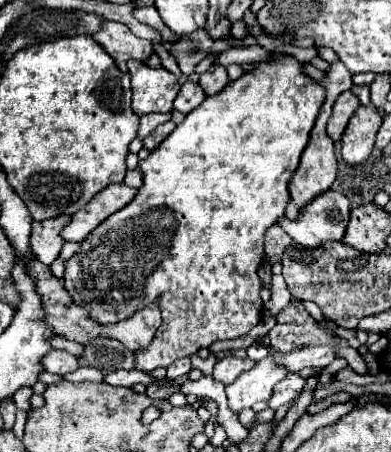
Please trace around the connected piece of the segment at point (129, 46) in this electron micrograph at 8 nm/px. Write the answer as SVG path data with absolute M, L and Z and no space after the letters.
M102 21L102 27L94 35L94 41L104 47L104 51L116 61L122 73L128 71L126 61L130 57L144 61L152 53L150 41L138 39L132 31L128 31L122 23L116 23L116 21Z

